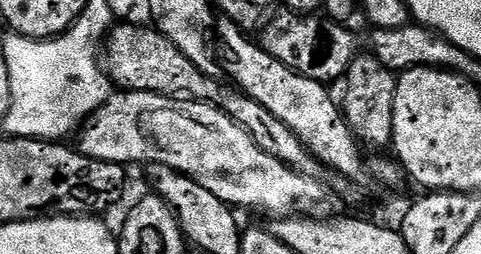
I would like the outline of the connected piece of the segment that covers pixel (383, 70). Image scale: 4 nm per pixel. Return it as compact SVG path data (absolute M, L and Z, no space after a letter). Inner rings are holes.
M357 55L350 63L342 78L342 112L344 120L348 122L348 128L352 130L352 136L361 146L373 145L376 151L384 151L384 148L387 150L391 146L397 80L397 74L393 70L371 55Z

